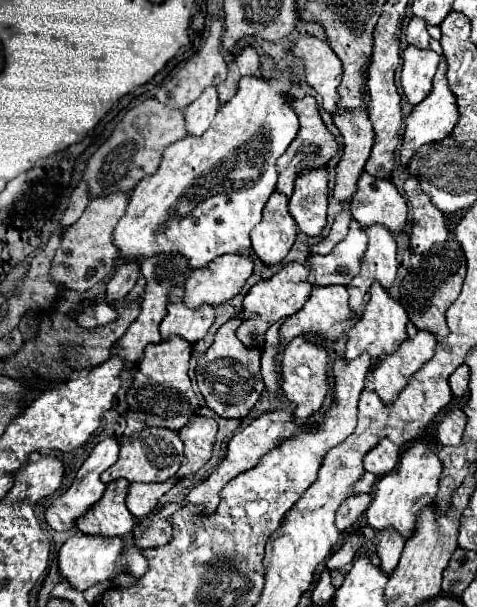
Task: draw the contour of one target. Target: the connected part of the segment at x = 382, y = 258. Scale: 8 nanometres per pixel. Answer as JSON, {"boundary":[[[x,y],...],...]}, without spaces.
{"boundary":[[[370,225],[364,231],[368,235],[368,249],[360,261],[360,273],[348,285],[350,305],[356,309],[356,313],[364,311],[370,297],[370,285],[380,281],[386,289],[390,289],[398,269],[396,241],[392,233],[382,225]]]}

